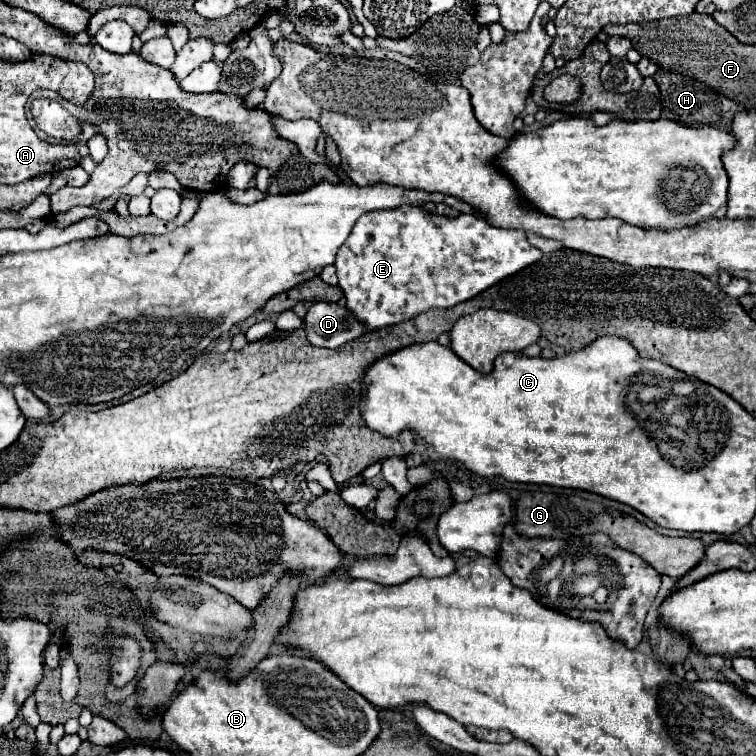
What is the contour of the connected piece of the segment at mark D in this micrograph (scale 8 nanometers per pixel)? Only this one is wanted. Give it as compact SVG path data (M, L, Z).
M316 302L306 312L304 328L312 346L338 348L366 332L364 326L354 320L356 318L352 318L352 314L340 304Z

